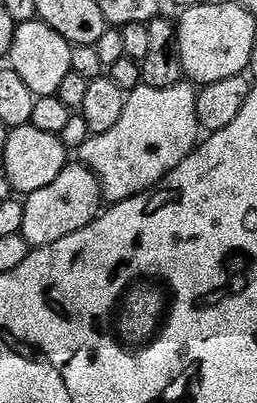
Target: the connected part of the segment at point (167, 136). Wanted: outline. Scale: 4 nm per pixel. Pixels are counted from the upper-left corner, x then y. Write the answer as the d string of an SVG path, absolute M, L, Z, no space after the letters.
M182 82L166 88L147 88L138 86L125 98L123 114L107 134L90 135L89 141L81 148L80 163L88 166L101 184L101 195L106 201L118 204L127 198L148 192L157 183L164 180L166 174L175 170L183 158L192 154L199 143L203 129L197 121L198 89L192 83Z

